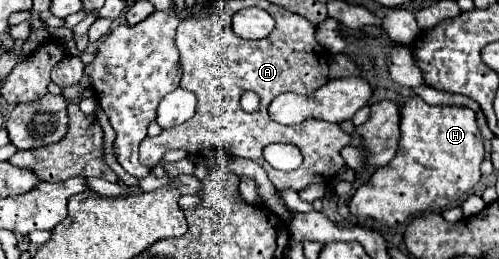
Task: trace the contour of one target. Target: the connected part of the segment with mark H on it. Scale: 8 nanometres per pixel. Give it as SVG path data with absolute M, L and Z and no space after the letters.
M411 96L401 108L399 108L399 130L401 140L397 154L393 160L377 168L375 174L369 178L367 184L363 184L355 196L349 202L349 212L357 218L375 218L387 226L397 226L405 222L411 216L423 214L423 212L439 212L447 208L451 202L459 200L461 194L473 188L471 182L479 182L481 172L479 166L483 162L483 138L477 126L477 116L471 108L463 106L431 106L419 96Z

